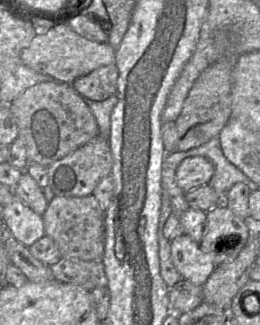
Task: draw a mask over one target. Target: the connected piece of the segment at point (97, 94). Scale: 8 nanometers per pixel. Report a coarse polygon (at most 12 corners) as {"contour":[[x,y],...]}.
{"contour":[[116,63],[99,67],[71,84],[84,99],[117,94]]}

